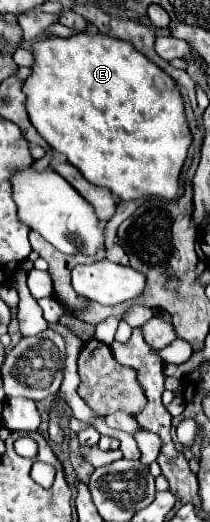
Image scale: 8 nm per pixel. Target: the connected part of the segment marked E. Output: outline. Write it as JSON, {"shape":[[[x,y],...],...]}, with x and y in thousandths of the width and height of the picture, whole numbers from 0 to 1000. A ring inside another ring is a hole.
{"shape":[[[386,61],[338,73],[205,73],[157,84],[157,107],[157,142],[119,153],[110,176],[129,180],[138,230],[224,276],[262,291],[310,295],[433,352],[519,360],[567,383],[652,383],[681,375],[833,383],[852,337],[919,272],[833,153],[643,96],[624,80],[471,61]]]}

